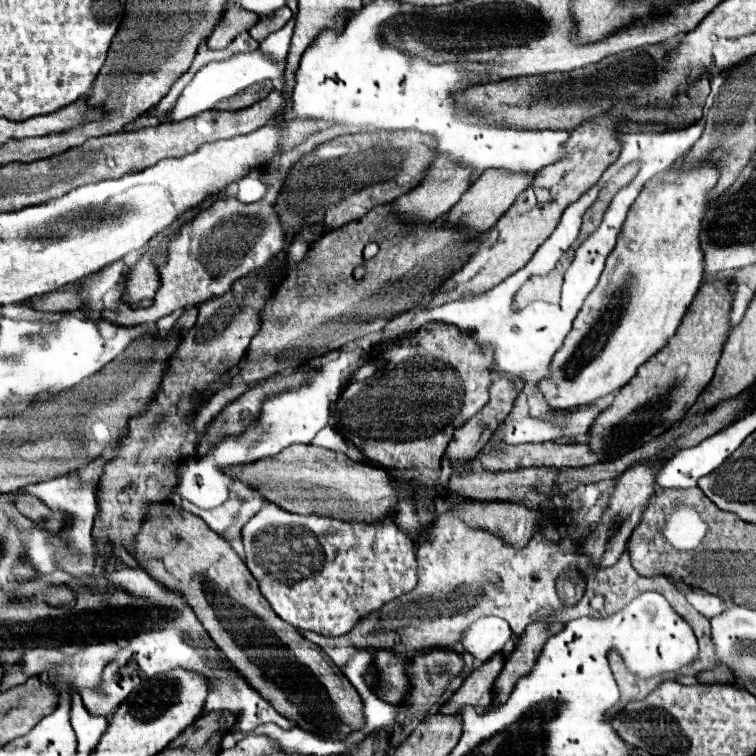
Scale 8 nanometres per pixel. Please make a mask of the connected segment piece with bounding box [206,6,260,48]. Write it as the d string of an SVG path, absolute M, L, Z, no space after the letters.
M230 6L218 24L218 28L208 38L208 48L226 48L240 32L250 30L258 22L258 14L244 10L240 6Z

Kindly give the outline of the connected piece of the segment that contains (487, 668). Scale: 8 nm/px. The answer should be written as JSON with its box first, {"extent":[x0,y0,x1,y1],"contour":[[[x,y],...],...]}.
{"extent":[440,656,504,714],"contour":[[[494,656],[494,660],[488,660],[480,668],[472,670],[462,686],[446,700],[446,706],[440,706],[442,714],[460,714],[466,706],[486,708],[490,704],[490,688],[494,686],[494,680],[498,678],[498,672],[502,670],[504,658]]]}

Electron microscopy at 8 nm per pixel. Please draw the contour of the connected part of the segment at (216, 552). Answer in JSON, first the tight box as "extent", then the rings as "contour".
{"extent":[136,504,366,740],"contour":[[[152,504],[148,520],[144,522],[142,532],[136,536],[136,552],[138,560],[142,562],[142,568],[146,568],[152,578],[156,578],[168,590],[184,596],[196,618],[206,628],[208,636],[222,650],[222,656],[284,718],[292,720],[302,730],[332,740],[344,740],[348,734],[364,728],[366,718],[356,688],[346,680],[346,676],[326,656],[322,648],[302,638],[296,628],[292,628],[280,616],[274,616],[274,612],[270,612],[270,604],[266,604],[262,592],[258,592],[258,582],[254,580],[254,576],[250,576],[246,564],[222,536],[218,536],[204,524],[204,520],[190,512],[184,512],[176,504]]]}

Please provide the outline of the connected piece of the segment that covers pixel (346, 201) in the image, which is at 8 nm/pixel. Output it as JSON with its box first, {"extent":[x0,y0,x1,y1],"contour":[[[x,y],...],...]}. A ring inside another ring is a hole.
{"extent":[276,130,436,242],"contour":[[[378,130],[378,132],[366,132],[366,134],[350,134],[350,136],[338,136],[330,142],[320,144],[288,172],[284,186],[280,188],[276,208],[282,220],[282,228],[286,228],[286,238],[292,242],[294,232],[298,232],[302,224],[326,224],[326,232],[330,232],[366,214],[372,206],[394,202],[396,198],[410,192],[422,182],[424,174],[428,172],[434,160],[434,146],[436,146],[436,140],[432,136],[420,134],[416,130],[394,130],[394,132]],[[404,176],[408,178],[408,184],[402,184]]]}

